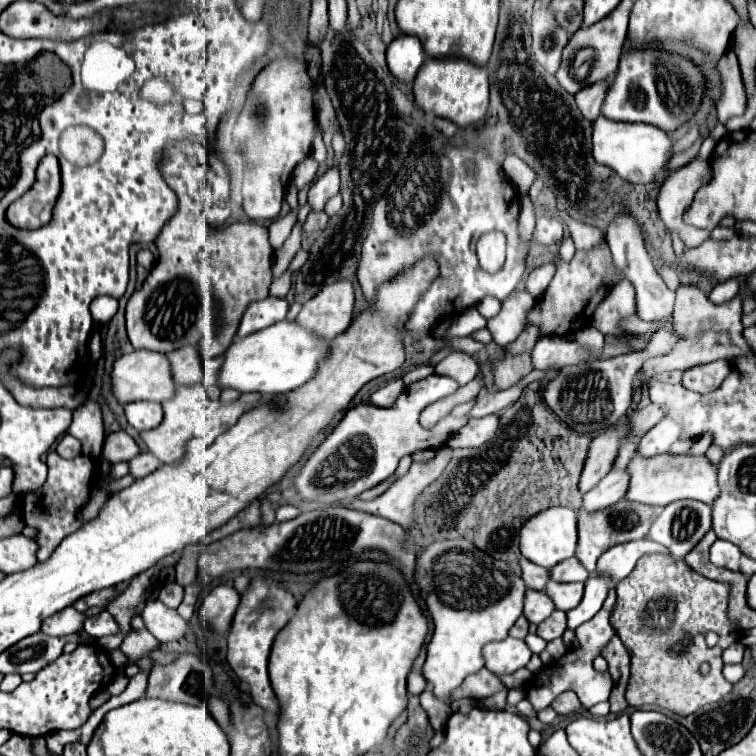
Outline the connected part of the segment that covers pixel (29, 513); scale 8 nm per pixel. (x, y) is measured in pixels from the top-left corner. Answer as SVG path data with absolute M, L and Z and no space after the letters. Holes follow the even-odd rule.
M54 451L47 455L48 478L41 489L34 493L24 495L24 519L26 525L36 527L38 533L38 551L36 557L38 561L46 561L50 553L60 545L64 537L74 533L80 525L82 519L78 519L78 509L84 507L90 499L90 481L96 473L94 459L86 455L78 455L74 459L62 459ZM52 481L52 483L50 483ZM42 499L42 503L40 503Z

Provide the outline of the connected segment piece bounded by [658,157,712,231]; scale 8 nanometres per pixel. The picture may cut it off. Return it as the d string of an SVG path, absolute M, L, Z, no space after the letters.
M694 157L688 165L670 171L668 179L664 181L660 195L658 195L658 211L660 211L660 219L666 223L666 227L670 231L678 231L683 223L684 211L688 209L688 205L692 203L692 195L704 185L708 183L708 179L712 179L712 167L708 167L708 159L702 157Z

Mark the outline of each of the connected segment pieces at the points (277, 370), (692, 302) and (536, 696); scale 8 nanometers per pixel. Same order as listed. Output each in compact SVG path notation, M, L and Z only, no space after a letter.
M280 321L264 331L256 331L240 341L234 341L224 353L224 363L218 371L216 385L220 389L236 389L240 393L258 391L264 397L288 393L314 377L320 359L328 355L328 347L330 341L318 339L314 333L292 321Z
M680 285L676 289L676 307L674 307L674 325L676 333L680 335L680 341L668 355L656 357L656 361L660 363L660 371L672 371L672 369L684 371L694 365L710 363L716 359L730 361L738 355L752 355L752 349L742 335L740 313L742 313L740 295L736 295L736 299L732 299L730 303L714 305L696 285Z
M610 589L610 591L608 591L608 597L606 597L606 601L604 601L604 605L602 605L602 609L600 609L590 621L586 621L586 623L582 623L580 627L576 627L574 633L576 633L576 639L578 639L578 647L572 649L572 651L568 651L566 655L562 655L562 657L548 669L548 673L544 673L544 679L542 679L542 673L538 673L538 675L534 675L534 679L526 685L526 691L524 691L524 693L526 693L526 699L532 703L532 707L534 707L536 711L546 709L546 707L548 707L560 693L564 693L564 691L574 691L586 709L590 709L592 705L596 705L596 703L600 703L600 701L608 701L610 691L612 691L612 677L594 671L592 661L600 655L602 647L608 645L608 641L614 637L614 629L612 629L612 625L608 623L614 601L616 601L616 591Z

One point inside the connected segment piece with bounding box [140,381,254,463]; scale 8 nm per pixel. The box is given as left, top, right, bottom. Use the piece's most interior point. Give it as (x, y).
(191, 412)

